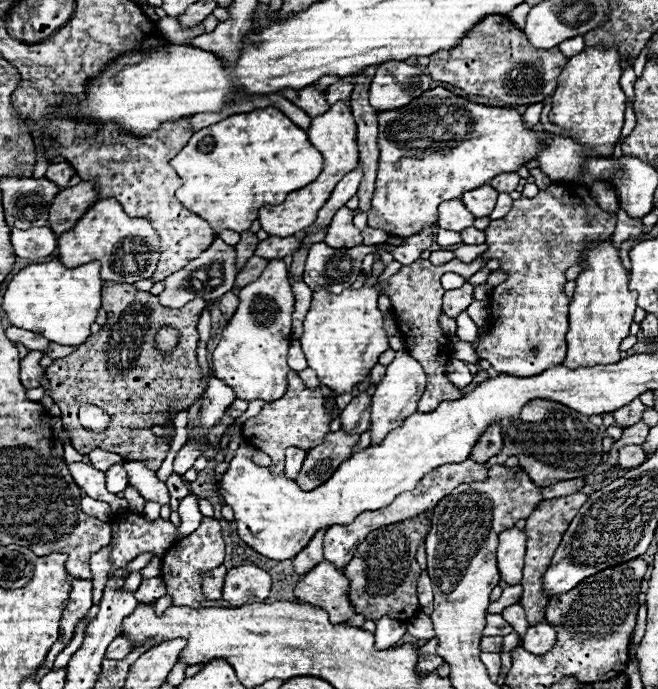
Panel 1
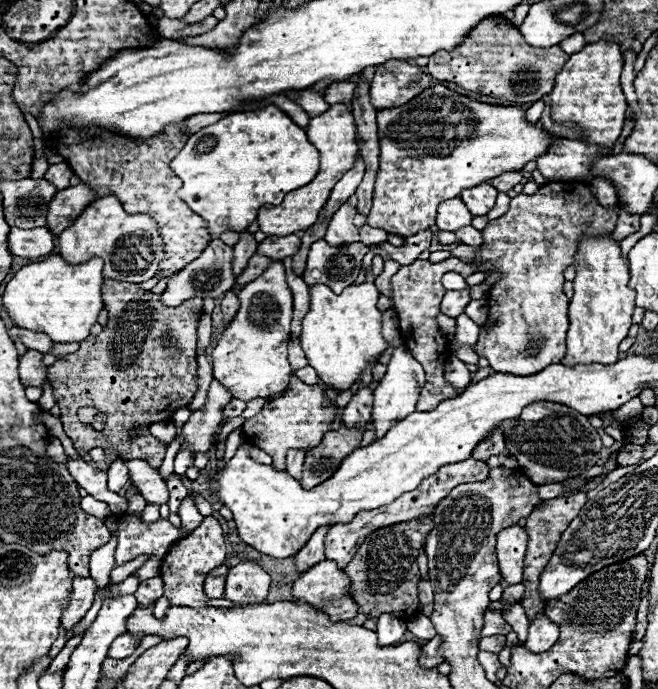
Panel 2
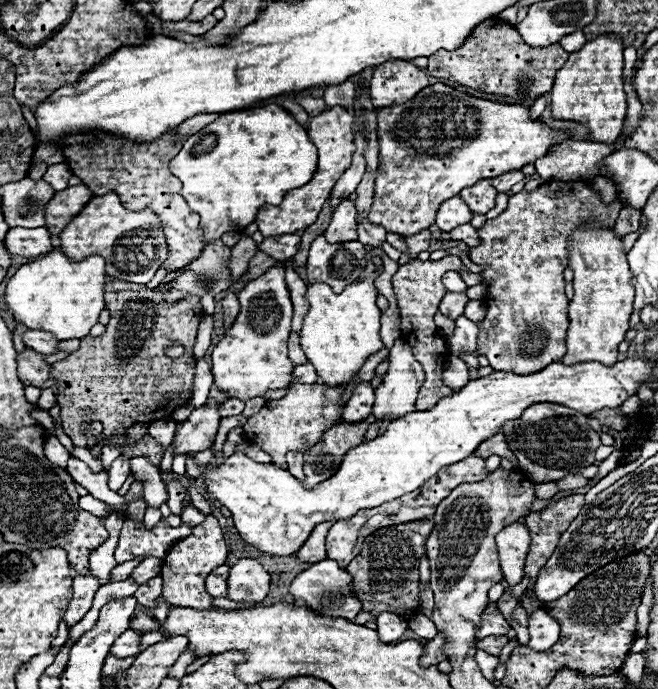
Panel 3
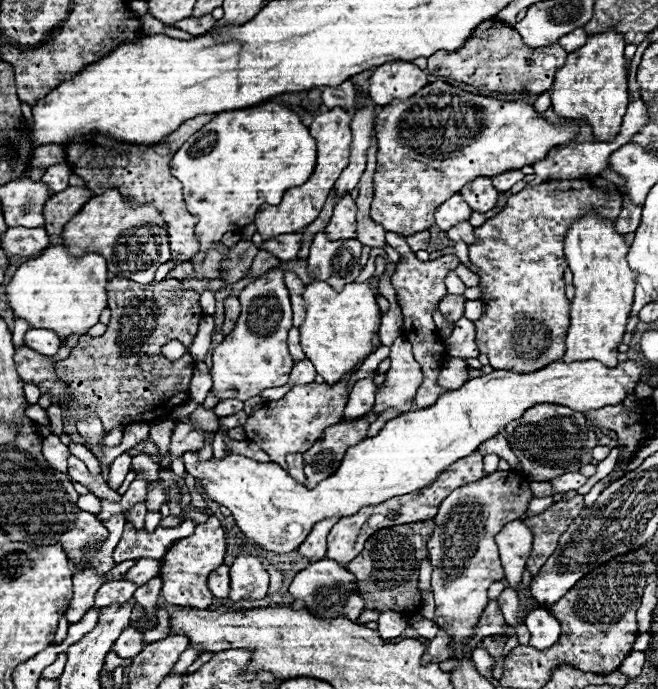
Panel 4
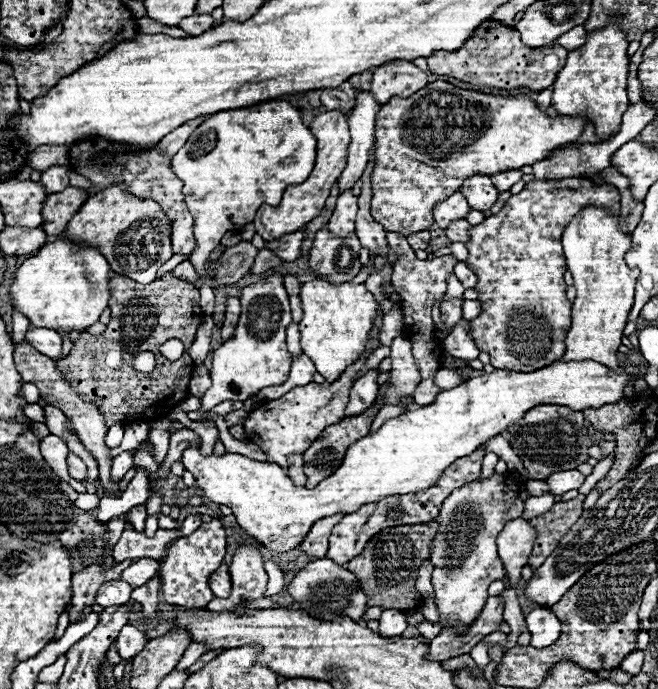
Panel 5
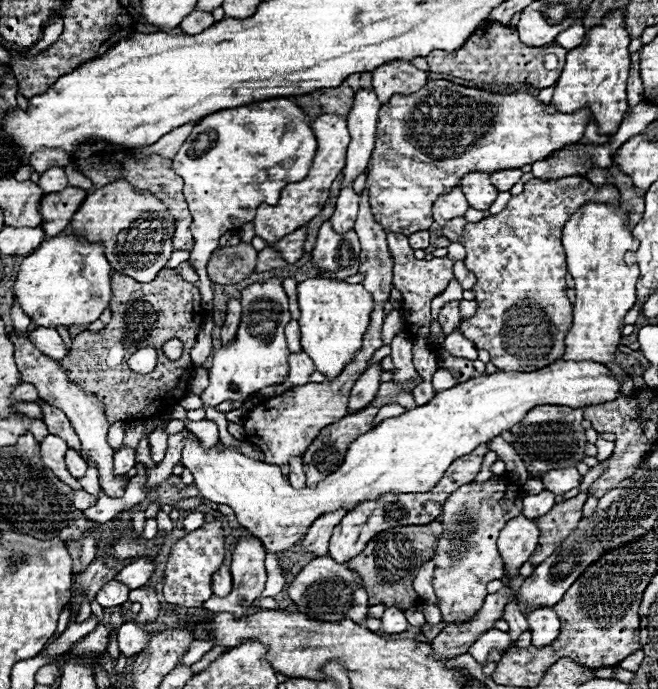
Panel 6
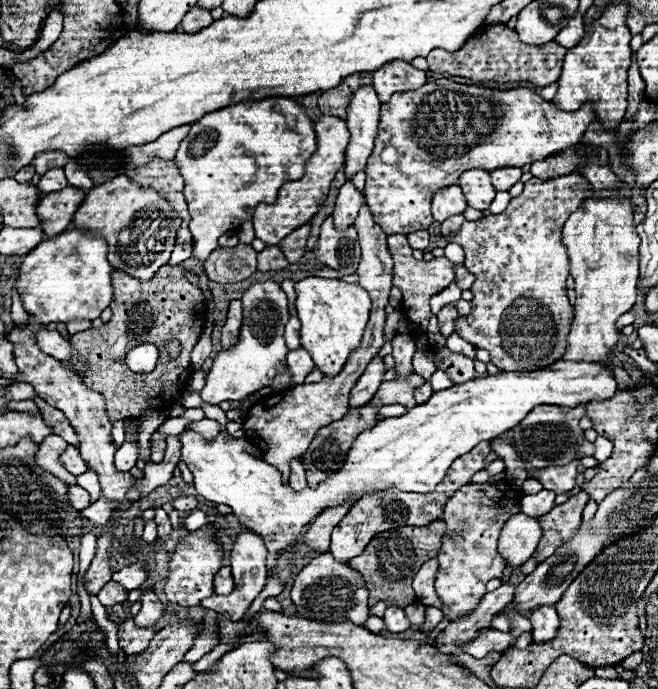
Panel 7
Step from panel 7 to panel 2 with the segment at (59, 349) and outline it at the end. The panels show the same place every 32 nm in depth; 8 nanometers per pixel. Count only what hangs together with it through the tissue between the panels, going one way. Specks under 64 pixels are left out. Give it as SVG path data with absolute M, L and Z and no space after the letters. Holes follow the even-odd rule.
M16 326L10 328L8 334L10 334L12 340L20 340L28 350L38 350L38 352L44 352L44 354L48 354L52 350L52 344L54 344L42 332L28 332L28 330L16 328Z

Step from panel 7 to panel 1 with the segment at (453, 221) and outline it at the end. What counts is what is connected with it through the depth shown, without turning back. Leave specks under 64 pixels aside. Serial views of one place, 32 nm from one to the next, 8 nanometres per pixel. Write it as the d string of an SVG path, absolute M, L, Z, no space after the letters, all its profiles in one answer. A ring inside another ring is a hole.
M466 228L460 232L460 236L462 236L464 244L484 244L484 240L486 240L484 230L476 230L476 228Z

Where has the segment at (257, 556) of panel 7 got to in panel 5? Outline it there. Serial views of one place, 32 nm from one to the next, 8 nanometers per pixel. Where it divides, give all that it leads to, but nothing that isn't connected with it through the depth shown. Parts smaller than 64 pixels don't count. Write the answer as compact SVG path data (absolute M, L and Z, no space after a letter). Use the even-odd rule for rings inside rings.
M242 544L234 554L230 564L230 578L232 578L232 594L228 598L214 598L208 604L208 610L216 612L238 612L242 614L242 602L252 602L264 598L268 574L264 570L264 560L260 554L260 544Z

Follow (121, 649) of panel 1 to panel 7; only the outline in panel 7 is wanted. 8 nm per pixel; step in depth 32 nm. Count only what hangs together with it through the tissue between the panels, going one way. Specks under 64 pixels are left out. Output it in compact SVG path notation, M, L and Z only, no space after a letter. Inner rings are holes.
M126 620L118 628L120 648L122 648L122 652L126 656L140 654L144 648L148 648L148 644L150 644L150 640L152 640L154 634L156 634L156 630L152 630L152 628L140 628L132 620Z

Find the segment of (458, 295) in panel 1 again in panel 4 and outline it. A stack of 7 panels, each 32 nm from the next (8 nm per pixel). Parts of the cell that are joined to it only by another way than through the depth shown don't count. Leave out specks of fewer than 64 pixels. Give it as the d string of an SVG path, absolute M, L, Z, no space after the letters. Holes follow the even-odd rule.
M446 294L442 298L442 302L438 304L438 310L444 314L444 318L448 322L454 322L456 318L460 318L464 314L464 302L466 302L466 296L456 296L456 294Z

